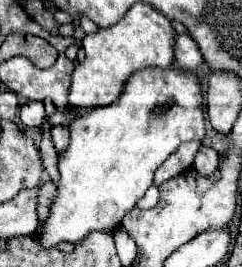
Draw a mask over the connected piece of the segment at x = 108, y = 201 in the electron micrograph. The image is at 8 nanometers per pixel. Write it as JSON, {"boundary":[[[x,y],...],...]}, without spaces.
{"boundary":[[[148,66],[136,70],[132,78],[126,80],[124,92],[108,106],[92,108],[84,116],[70,124],[70,146],[58,160],[60,186],[50,208],[50,216],[38,234],[40,244],[50,248],[58,242],[78,242],[92,230],[114,230],[120,226],[124,214],[128,214],[134,204],[152,186],[156,168],[182,144],[192,138],[204,138],[204,98],[202,82],[194,72],[178,70],[176,66],[156,68]]]}

